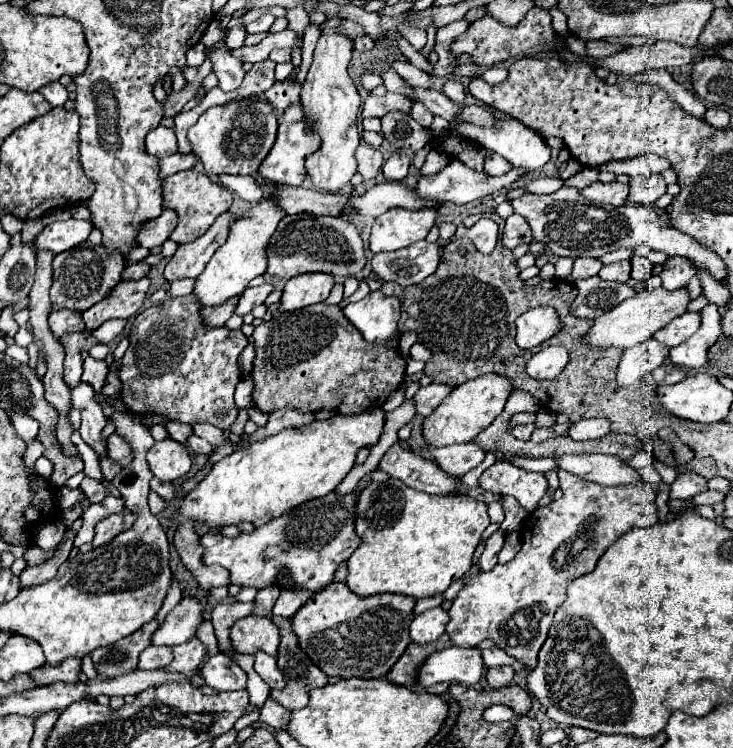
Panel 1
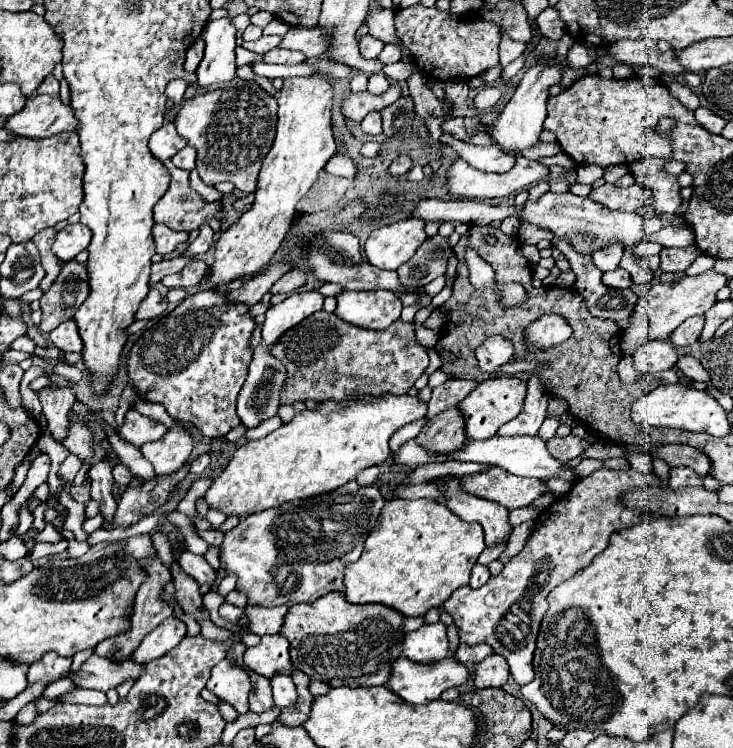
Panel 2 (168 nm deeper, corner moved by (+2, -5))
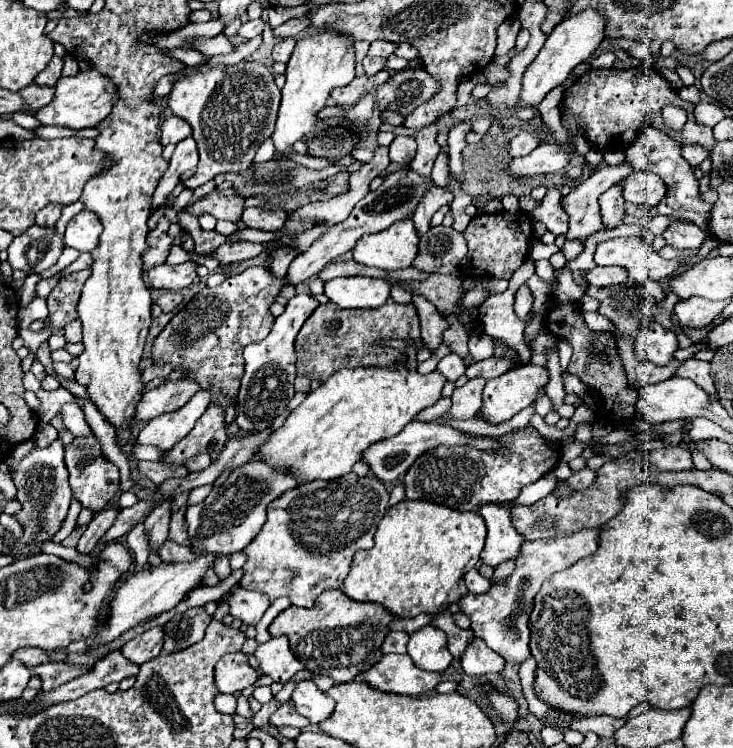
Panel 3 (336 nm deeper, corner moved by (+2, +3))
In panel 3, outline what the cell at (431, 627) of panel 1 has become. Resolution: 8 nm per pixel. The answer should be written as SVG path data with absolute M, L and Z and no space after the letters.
M432 624L410 634L408 654L418 668L430 672L444 672L452 662L452 654L446 646L446 634Z

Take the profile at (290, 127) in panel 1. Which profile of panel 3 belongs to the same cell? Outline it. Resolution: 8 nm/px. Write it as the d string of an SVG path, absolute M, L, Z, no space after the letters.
M318 32L300 40L292 52L292 58L286 68L286 84L282 88L282 104L278 110L276 132L272 134L272 142L276 154L286 156L292 154L292 144L304 140L312 128L318 124L318 112L324 110L326 100L332 90L338 86L346 86L354 78L354 48L352 38L338 36L330 32Z

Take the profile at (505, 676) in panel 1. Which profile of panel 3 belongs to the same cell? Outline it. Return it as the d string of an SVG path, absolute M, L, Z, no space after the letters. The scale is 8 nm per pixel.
M472 640L472 644L462 654L462 670L468 676L482 676L482 674L498 674L506 666L506 660L498 656L494 650L486 648L482 640Z

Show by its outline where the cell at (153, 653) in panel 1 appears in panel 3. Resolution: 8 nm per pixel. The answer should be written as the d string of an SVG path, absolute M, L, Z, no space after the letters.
M44 664L42 668L34 668L34 674L40 676L42 680L42 690L52 690L58 688L62 684L66 684L68 680L74 680L76 676L84 676L86 672L90 672L92 668L82 668L82 666L72 666L72 664Z

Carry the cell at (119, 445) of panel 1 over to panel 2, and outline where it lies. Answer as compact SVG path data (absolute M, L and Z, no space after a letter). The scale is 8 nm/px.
M130 408L126 412L124 424L118 430L118 434L120 434L122 440L126 440L126 442L130 442L130 444L134 444L138 448L142 444L146 444L146 442L160 440L164 436L164 432L166 432L166 428L160 422L156 422L156 420L152 420L148 416L142 416L134 408Z

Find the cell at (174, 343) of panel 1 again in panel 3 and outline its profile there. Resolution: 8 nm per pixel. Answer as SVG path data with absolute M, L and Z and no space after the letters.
M254 266L240 274L232 274L216 288L204 288L172 316L164 330L154 338L150 360L156 366L170 364L174 370L184 372L182 378L196 382L200 390L218 390L236 402L244 372L242 350L248 344L264 340L270 332L274 316L268 308L284 284L286 278L278 280L270 270Z

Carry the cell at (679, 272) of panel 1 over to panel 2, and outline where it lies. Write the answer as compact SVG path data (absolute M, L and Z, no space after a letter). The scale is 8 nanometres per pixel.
M690 244L686 248L664 248L660 252L660 270L662 272L686 272L688 266L698 258L698 248L696 244Z

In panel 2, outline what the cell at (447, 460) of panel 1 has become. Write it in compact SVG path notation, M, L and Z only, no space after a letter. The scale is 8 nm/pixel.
M458 406L448 408L446 412L440 412L428 420L416 440L436 454L452 454L460 450L466 442L466 428L462 424L462 412L458 412Z

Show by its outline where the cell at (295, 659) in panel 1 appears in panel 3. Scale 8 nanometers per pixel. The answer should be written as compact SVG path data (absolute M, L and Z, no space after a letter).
M284 702L270 716L270 724L274 724L274 726L298 726L298 728L306 728L310 722L304 716L298 716L298 712L294 712L294 704Z

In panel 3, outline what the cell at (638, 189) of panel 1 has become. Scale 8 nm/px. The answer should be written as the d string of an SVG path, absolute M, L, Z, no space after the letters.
M646 128L642 138L626 150L626 162L634 170L648 170L648 172L658 174L666 182L666 190L668 192L666 192L666 198L658 204L658 212L660 214L686 218L686 220L702 226L702 230L706 232L706 224L710 220L712 206L700 200L698 180L694 178L692 166L682 158L682 146L676 140L668 138L664 132L656 132L656 128Z

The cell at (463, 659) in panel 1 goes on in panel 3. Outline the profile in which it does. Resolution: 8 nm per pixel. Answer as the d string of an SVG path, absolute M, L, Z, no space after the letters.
M384 654L382 660L362 674L362 680L382 692L420 696L434 692L442 674L420 670L408 654Z

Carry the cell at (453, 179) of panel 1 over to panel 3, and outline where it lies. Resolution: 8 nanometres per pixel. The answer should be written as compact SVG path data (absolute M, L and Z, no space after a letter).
M544 142L536 150L532 150L528 156L514 158L506 172L510 176L538 176L548 172L562 170L570 160L570 152L564 146L558 146L554 142Z

